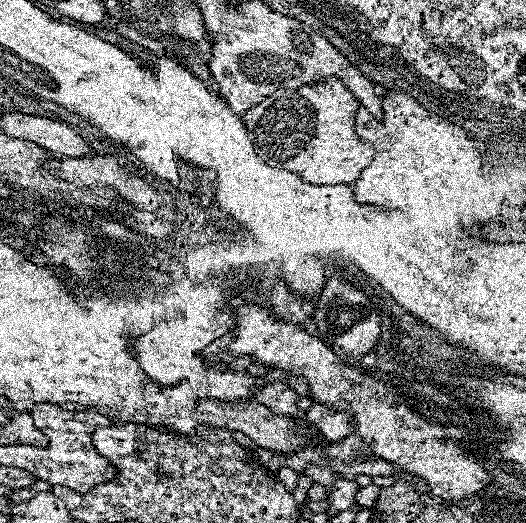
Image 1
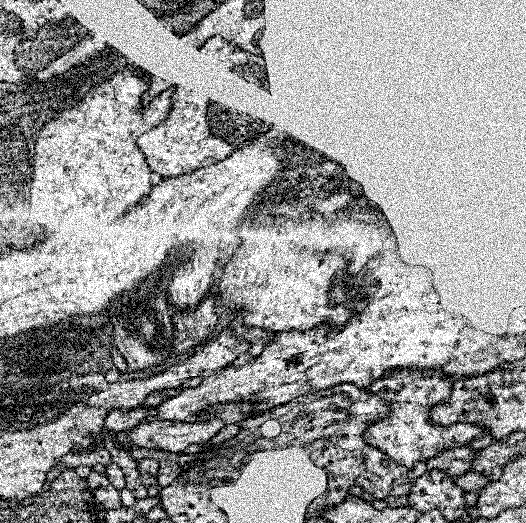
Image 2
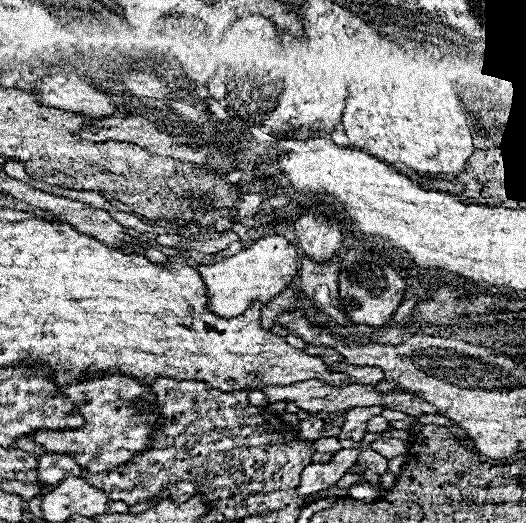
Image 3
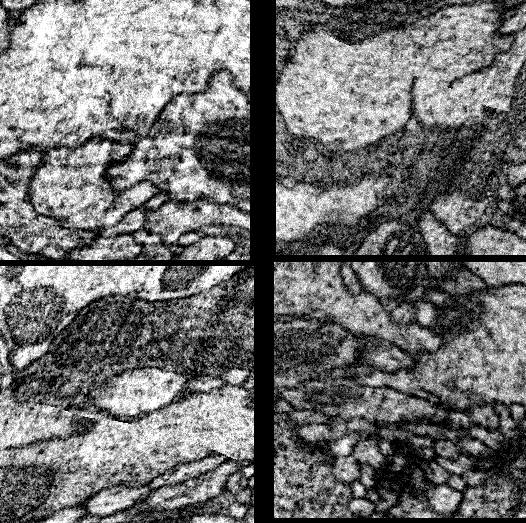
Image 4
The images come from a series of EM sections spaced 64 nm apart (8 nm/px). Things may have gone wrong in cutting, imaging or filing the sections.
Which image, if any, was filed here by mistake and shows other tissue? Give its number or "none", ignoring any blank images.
none

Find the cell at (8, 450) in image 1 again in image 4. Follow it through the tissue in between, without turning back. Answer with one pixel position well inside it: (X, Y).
(69, 186)

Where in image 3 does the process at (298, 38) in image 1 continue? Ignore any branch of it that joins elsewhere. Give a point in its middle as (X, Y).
(182, 16)

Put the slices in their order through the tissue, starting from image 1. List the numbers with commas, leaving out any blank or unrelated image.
1, 2, 3, 4

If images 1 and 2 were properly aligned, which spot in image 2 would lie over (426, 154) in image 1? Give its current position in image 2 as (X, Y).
(87, 159)

